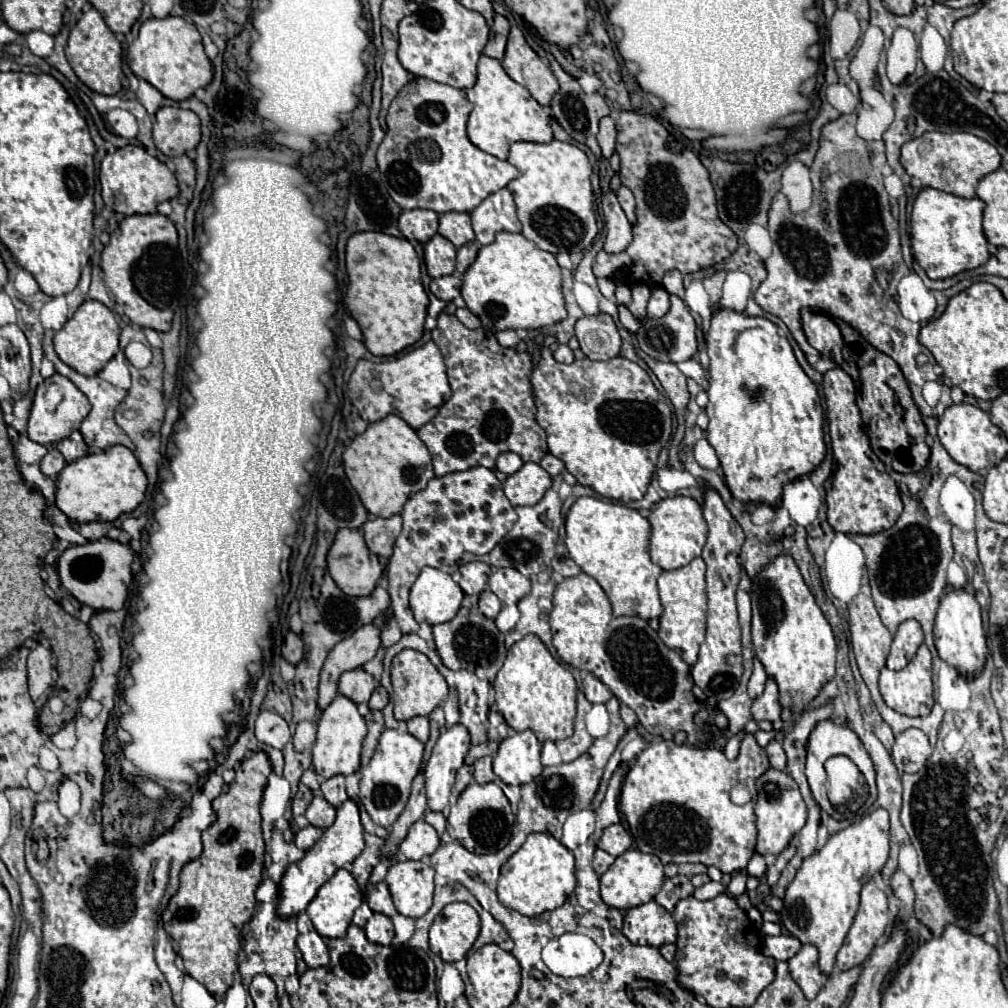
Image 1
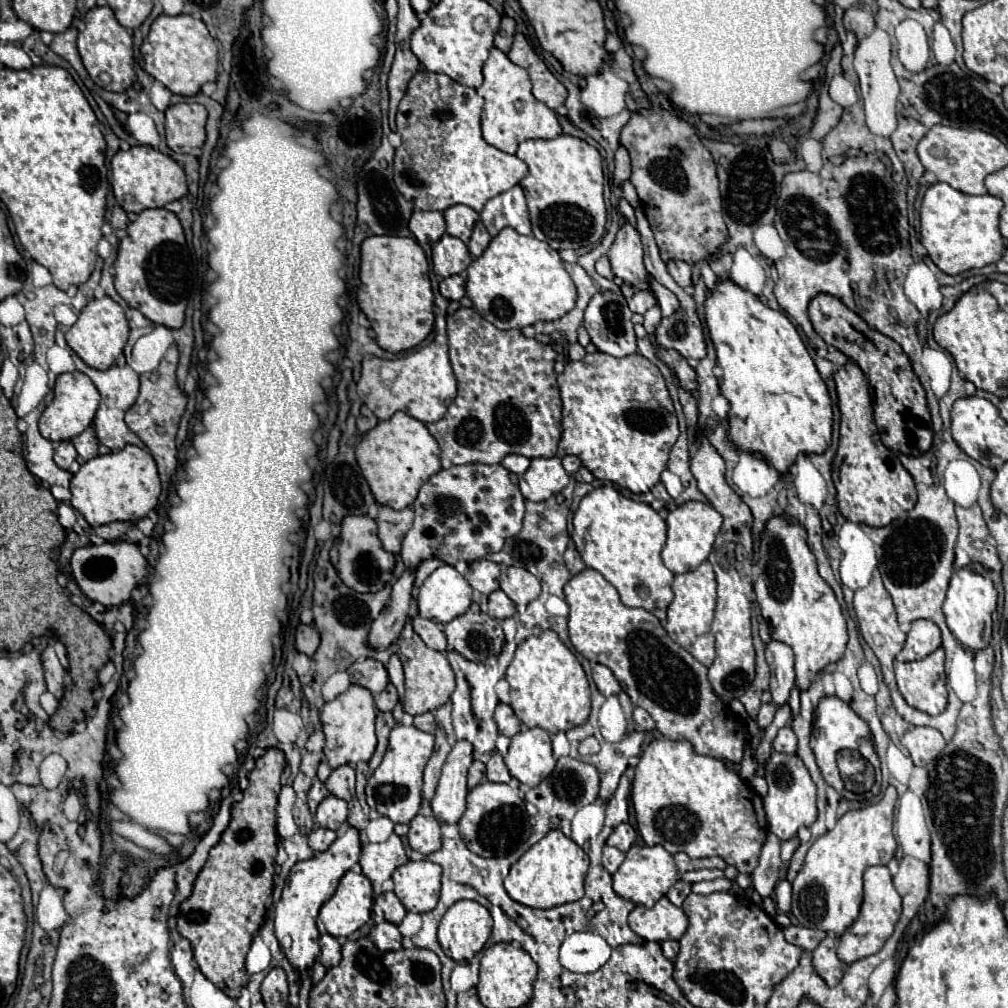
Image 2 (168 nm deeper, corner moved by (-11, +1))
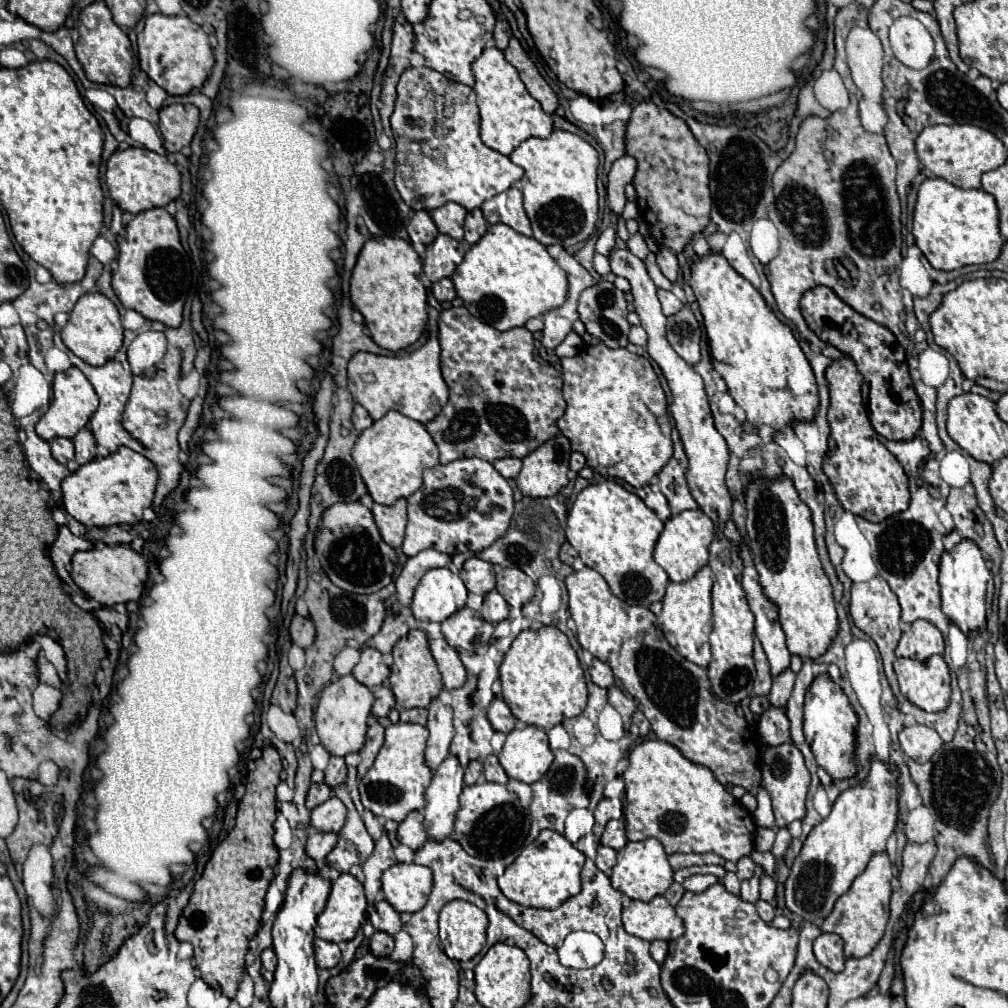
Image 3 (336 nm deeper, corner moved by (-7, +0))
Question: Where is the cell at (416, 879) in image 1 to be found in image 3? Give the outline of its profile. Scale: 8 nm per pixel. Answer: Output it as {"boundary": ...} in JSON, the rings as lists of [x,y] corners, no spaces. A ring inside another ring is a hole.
{"boundary":[[[394,864],[382,874],[382,890],[396,912],[418,912],[432,890],[432,870],[420,864]]]}

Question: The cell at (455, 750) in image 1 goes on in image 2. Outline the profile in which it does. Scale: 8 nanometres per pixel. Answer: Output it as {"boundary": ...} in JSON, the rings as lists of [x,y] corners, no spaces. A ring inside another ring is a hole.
{"boundary":[[[460,739],[446,757],[442,775],[432,799],[432,813],[440,823],[458,823],[466,809],[466,773],[472,765],[472,743]]]}

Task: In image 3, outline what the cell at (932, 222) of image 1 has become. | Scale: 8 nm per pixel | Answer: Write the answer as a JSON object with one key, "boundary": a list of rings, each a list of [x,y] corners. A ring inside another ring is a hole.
{"boundary":[[[926,178],[914,206],[912,234],[916,246],[936,270],[956,270],[968,264],[994,262],[1002,250],[996,200],[982,188],[964,190],[944,178]]]}

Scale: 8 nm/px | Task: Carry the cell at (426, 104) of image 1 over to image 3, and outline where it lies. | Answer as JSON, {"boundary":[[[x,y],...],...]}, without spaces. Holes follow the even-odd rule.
{"boundary":[[[422,66],[406,68],[398,82],[398,98],[394,114],[390,116],[394,140],[396,140],[396,188],[402,200],[412,210],[434,210],[446,202],[456,202],[466,210],[482,206],[482,202],[508,190],[516,184],[524,170],[510,162],[508,156],[488,148],[480,140],[480,116],[476,106],[476,94],[470,86],[454,82],[444,74]]]}

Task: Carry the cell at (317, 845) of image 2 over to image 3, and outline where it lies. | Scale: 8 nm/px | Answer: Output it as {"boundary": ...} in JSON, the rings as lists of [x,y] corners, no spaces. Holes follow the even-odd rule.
{"boundary":[[[314,832],[314,834],[310,834],[310,838],[308,838],[308,842],[306,842],[306,854],[308,854],[312,860],[322,862],[322,860],[332,852],[332,848],[336,846],[336,840],[338,840],[336,834]]]}

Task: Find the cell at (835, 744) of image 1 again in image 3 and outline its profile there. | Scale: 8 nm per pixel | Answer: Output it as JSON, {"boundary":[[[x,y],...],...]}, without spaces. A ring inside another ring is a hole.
{"boundary":[[[828,674],[816,676],[806,690],[804,734],[806,742],[810,744],[816,756],[816,762],[832,776],[832,780],[850,778],[856,774],[856,760],[854,760],[856,726],[858,726],[858,716],[852,710],[848,696],[842,692],[842,688]]]}

